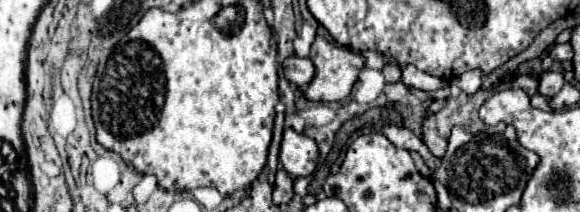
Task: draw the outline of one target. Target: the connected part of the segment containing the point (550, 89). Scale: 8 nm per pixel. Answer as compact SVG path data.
M548 71L548 73L542 73L540 75L540 95L556 95L562 87L564 87L564 75L562 73L556 73L556 71Z

